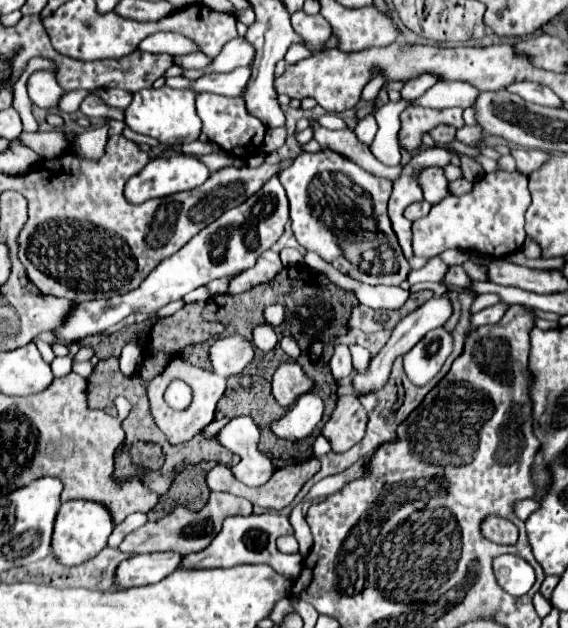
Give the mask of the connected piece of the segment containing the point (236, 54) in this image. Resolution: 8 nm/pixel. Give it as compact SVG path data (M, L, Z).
M236 38L222 48L222 52L214 58L214 62L206 70L186 70L184 76L196 78L206 72L232 72L234 68L248 66L250 62L252 62L252 46L246 40Z

